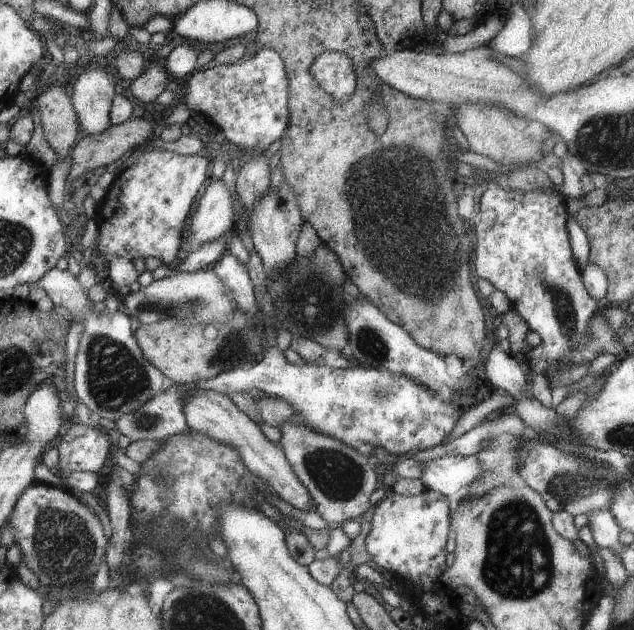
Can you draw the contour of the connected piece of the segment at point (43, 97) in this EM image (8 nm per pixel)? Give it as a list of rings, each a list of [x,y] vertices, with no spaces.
[[[53,86],[41,91],[36,97],[36,109],[40,112],[45,139],[59,154],[59,160],[67,154],[71,157],[71,148],[82,137],[83,130],[70,86]]]

